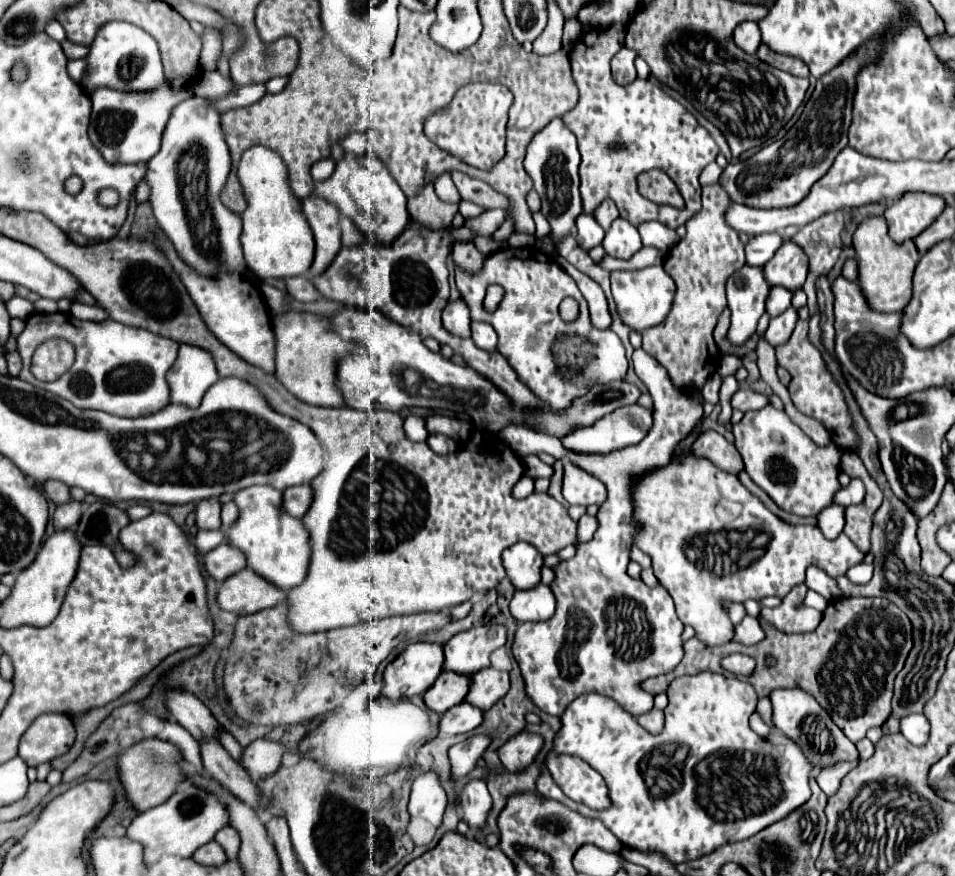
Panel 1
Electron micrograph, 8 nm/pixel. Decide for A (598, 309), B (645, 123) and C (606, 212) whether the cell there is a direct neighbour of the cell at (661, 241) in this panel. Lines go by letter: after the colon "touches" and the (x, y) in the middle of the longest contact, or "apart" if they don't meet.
A: apart
B: touches (657, 221)
C: apart

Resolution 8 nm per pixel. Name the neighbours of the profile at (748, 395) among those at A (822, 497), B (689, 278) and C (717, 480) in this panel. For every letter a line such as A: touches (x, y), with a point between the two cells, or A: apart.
A: touches (756, 410)
B: apart
C: apart

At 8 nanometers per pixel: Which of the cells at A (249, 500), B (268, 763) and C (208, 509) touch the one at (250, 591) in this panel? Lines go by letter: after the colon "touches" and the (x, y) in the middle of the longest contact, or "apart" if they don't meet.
A: touches (265, 579)
B: apart
C: apart

